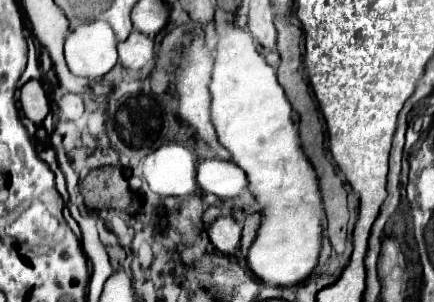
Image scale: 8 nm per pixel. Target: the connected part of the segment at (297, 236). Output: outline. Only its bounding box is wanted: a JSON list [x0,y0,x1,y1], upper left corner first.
[210,16,326,286]

